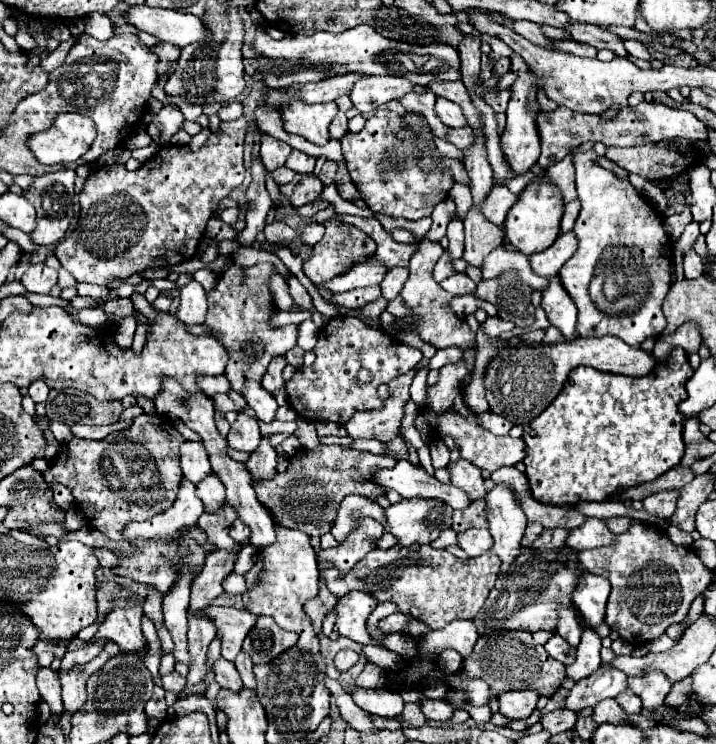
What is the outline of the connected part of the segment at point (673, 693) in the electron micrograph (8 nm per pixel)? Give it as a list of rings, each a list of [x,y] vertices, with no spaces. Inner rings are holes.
[[[686,678],[684,682],[680,680],[678,684],[674,684],[674,686],[672,686],[672,690],[668,692],[668,696],[666,696],[666,702],[664,702],[664,704],[672,706],[672,702],[676,702],[676,708],[678,708],[680,704],[684,704],[684,702],[690,698],[690,688],[688,688],[690,684],[688,684],[688,682],[690,682],[690,678]]]

